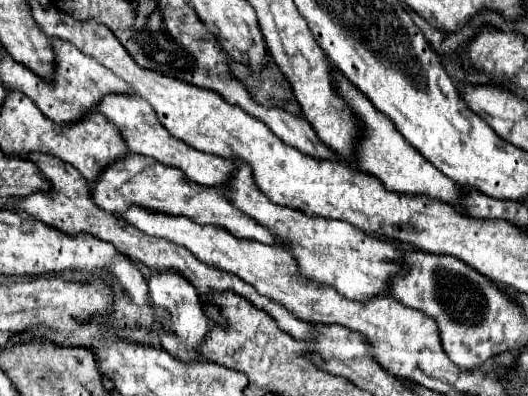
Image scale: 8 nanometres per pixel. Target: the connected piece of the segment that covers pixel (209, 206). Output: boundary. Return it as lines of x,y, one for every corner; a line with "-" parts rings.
129,155
125,161
115,161
113,165
109,165
93,185
93,199
95,205
117,217
121,217
131,205
137,205
155,213
189,217
199,225
221,227
239,239
259,241
265,245
285,245
273,233
269,233
269,229
253,221
253,217
249,217
247,213
241,213
231,201
227,201
221,189
197,185
189,181
185,173
181,173
181,169
165,167
145,155

